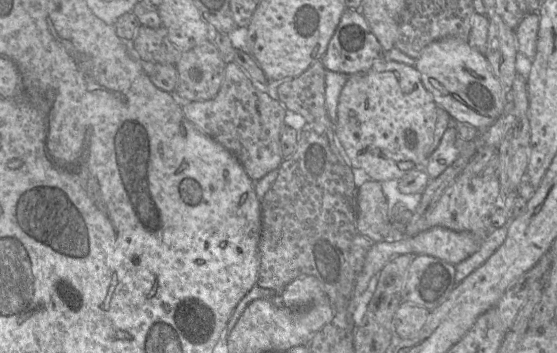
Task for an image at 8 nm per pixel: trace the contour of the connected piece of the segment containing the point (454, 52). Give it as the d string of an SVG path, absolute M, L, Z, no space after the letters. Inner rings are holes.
M444 38L430 43L416 59L415 68L437 106L443 108L458 123L467 123L484 131L504 111L508 96L503 93L485 55L472 48L468 41Z

